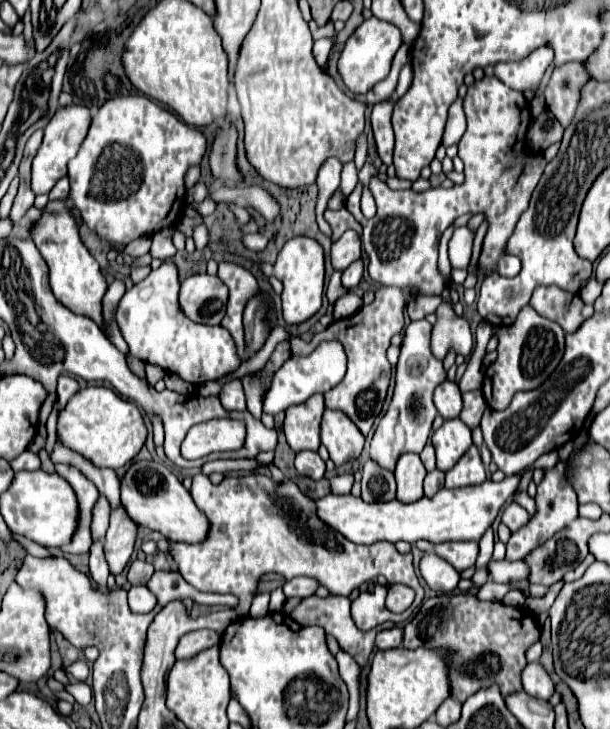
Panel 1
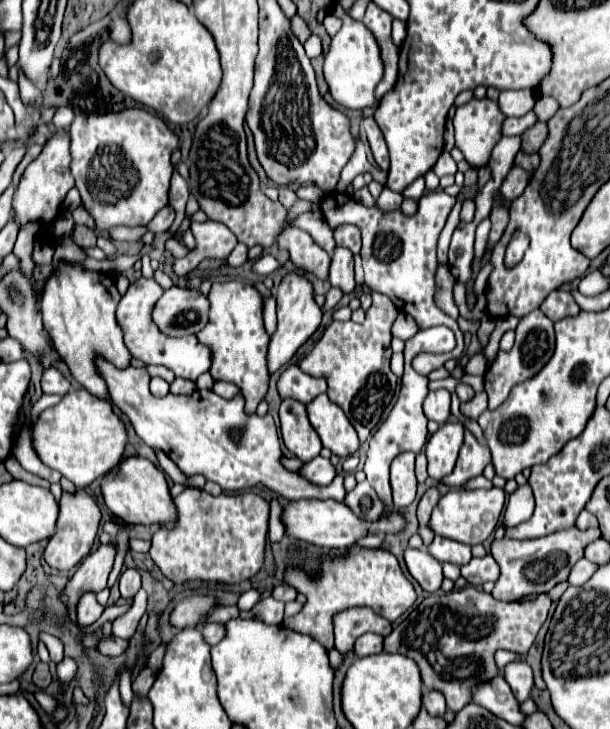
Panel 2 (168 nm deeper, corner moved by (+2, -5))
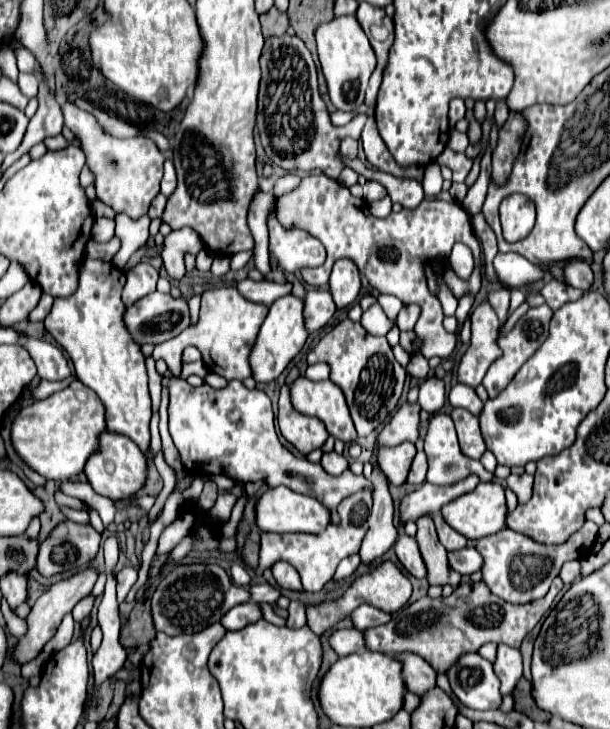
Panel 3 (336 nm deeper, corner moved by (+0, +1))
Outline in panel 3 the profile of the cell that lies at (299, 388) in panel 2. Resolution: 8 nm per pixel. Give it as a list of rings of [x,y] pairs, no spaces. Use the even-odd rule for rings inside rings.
[[[323,363],[311,365],[311,367],[307,367],[305,377],[311,379],[311,381],[325,381],[325,379],[329,379],[329,367],[323,365]]]

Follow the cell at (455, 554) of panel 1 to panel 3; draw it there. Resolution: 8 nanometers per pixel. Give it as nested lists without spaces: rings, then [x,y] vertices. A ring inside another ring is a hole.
[[[435,513],[433,519],[435,519],[435,527],[437,527],[439,541],[443,543],[443,547],[445,547],[447,551],[459,551],[459,549],[467,547],[467,539],[465,539],[461,533],[457,533],[455,529],[451,529],[451,527],[443,521],[441,513]]]

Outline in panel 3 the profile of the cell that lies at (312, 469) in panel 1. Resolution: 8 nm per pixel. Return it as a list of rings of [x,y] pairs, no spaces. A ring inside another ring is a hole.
[[[331,451],[331,453],[325,453],[321,457],[321,467],[329,475],[339,475],[339,473],[343,473],[349,467],[349,463],[347,463],[347,459],[343,455],[337,455],[335,451]]]

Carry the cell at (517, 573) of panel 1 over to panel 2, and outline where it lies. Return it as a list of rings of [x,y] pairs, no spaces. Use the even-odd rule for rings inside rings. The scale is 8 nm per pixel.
[[[489,553],[479,559],[473,557],[465,567],[461,567],[461,577],[465,577],[467,583],[473,587],[481,587],[485,581],[497,581],[497,575],[499,565]]]

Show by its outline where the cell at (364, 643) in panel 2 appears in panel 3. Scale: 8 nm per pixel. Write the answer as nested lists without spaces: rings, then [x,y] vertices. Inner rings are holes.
[[[339,629],[331,635],[331,647],[339,655],[351,655],[365,649],[365,635],[357,629]]]

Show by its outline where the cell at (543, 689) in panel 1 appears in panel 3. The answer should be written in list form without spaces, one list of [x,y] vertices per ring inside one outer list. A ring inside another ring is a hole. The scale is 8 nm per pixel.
[[[499,645],[497,661],[493,663],[493,669],[501,679],[501,693],[511,695],[515,685],[523,677],[523,659],[519,649],[511,649],[509,645]]]

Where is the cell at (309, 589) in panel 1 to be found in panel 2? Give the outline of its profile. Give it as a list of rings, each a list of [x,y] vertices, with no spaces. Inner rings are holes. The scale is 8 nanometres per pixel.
[[[277,585],[277,587],[273,589],[273,593],[271,593],[271,595],[273,595],[273,599],[287,603],[287,601],[295,601],[297,591],[295,591],[293,587],[289,587],[289,585]]]

